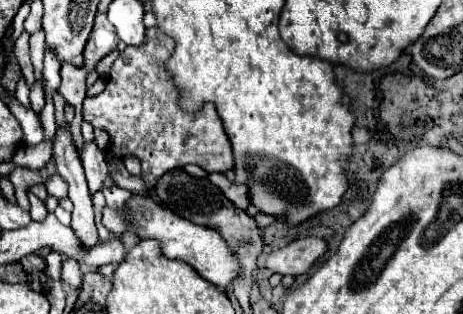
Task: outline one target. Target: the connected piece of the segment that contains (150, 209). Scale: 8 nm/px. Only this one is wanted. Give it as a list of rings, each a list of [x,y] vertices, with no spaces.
[[[132,197],[128,203],[128,215],[138,231],[138,239],[158,239],[162,243],[162,251],[170,259],[182,259],[188,265],[192,265],[204,279],[210,283],[226,289],[240,277],[240,263],[232,255],[232,249],[222,239],[220,233],[216,233],[210,227],[200,227],[190,221],[184,221],[182,217],[174,215],[172,211],[160,207],[152,197]]]

